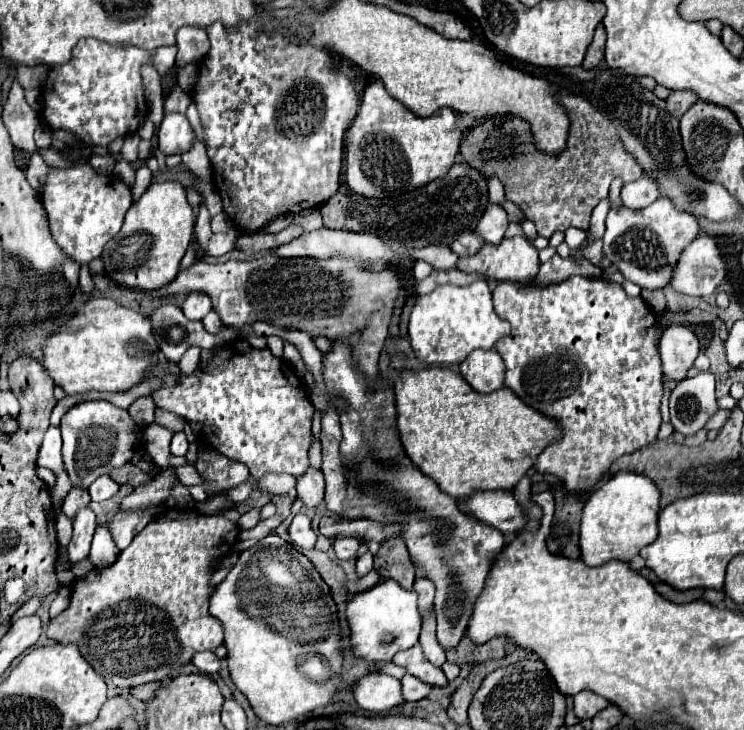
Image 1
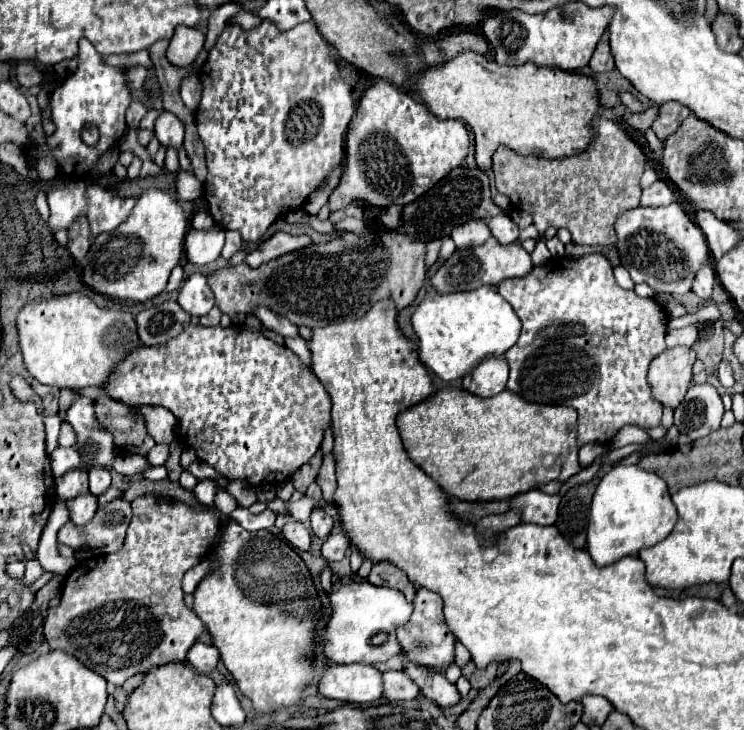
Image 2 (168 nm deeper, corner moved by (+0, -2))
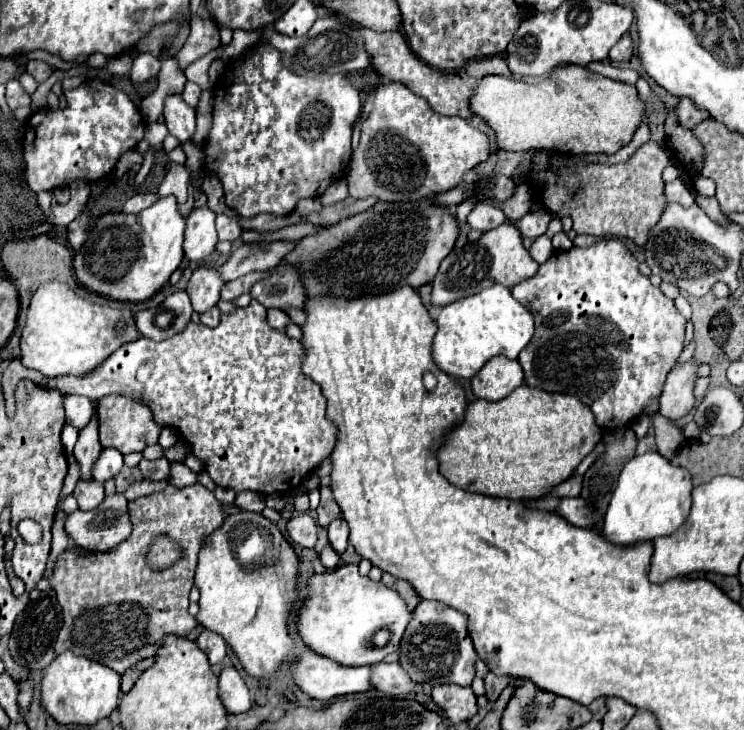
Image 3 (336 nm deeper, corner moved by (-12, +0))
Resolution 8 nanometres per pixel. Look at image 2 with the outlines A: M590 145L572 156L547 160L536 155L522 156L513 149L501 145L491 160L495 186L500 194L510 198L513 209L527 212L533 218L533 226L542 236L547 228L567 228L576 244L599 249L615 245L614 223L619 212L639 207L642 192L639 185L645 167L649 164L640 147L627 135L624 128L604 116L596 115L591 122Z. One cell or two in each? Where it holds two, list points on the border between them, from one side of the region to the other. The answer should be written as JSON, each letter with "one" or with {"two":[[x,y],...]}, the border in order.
{"A":"one"}

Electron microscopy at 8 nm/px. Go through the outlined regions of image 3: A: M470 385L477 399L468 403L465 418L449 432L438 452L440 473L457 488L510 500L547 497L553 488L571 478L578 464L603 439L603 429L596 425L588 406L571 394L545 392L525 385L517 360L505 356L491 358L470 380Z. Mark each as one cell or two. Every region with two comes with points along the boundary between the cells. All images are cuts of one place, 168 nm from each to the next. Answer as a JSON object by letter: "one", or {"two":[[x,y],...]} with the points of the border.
{"A":{"two":[[524,384],[522,383],[497,400],[477,399]]}}

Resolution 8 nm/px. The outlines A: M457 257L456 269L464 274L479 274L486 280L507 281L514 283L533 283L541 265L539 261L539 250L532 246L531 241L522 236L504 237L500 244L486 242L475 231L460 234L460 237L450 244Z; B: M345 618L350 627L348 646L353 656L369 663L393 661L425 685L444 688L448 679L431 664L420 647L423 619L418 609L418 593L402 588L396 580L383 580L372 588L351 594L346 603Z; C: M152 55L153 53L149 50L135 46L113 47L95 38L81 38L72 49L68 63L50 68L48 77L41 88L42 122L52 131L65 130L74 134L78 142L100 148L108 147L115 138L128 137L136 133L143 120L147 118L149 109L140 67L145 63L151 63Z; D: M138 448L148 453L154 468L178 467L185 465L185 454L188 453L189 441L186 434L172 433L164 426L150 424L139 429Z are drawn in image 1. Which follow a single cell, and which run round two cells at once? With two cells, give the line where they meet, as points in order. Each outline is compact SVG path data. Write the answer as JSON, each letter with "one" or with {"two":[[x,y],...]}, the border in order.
{"A":{"two":[[484,240],[480,247],[471,255],[457,257]]},"B":{"two":[[419,643],[415,643],[397,652],[392,657],[393,660]]},"C":"one","D":{"two":[[173,434],[168,449],[173,455],[184,457]]}}

